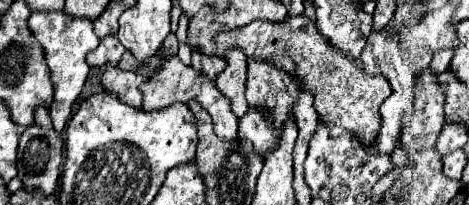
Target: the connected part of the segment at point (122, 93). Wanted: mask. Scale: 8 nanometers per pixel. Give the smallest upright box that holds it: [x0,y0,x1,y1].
[101,68,141,108]

